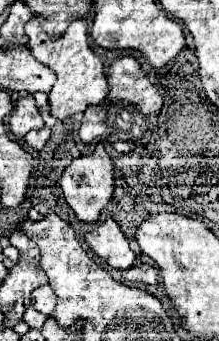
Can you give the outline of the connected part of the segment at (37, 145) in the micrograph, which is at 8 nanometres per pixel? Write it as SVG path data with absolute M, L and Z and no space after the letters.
M42 127L42 129L34 129L32 133L28 133L26 135L26 143L32 147L32 149L42 149L44 147L44 143L48 141L48 137L50 137L50 127Z

